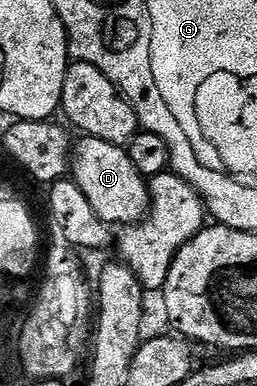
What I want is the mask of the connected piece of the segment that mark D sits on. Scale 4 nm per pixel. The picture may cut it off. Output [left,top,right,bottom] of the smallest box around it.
[70,135,151,223]

